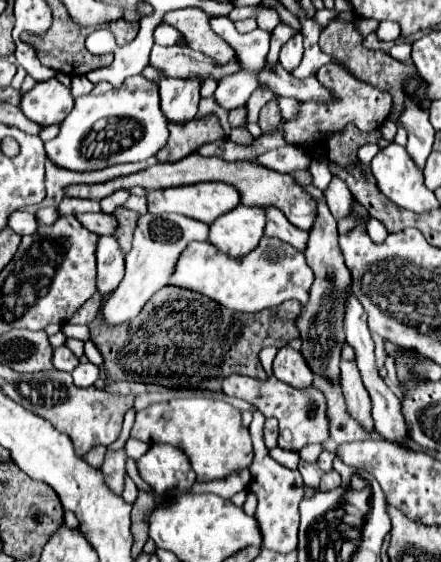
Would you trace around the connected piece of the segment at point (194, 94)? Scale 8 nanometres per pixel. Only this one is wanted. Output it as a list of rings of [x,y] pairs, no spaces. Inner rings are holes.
[[[163,77],[159,81],[159,97],[161,97],[161,111],[167,117],[167,123],[187,123],[195,117],[199,105],[199,89],[201,83],[195,79],[171,79]]]

